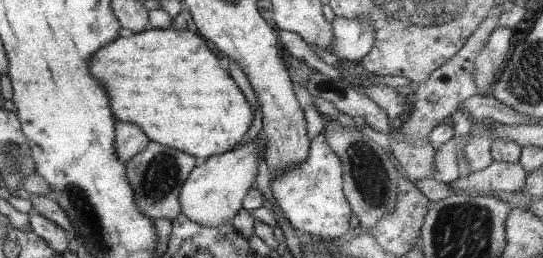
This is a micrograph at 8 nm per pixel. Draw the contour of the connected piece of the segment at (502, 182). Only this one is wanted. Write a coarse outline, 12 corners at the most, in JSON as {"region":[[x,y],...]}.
{"region":[[494,161],[449,183],[456,192],[514,192],[526,183],[520,163]]}

